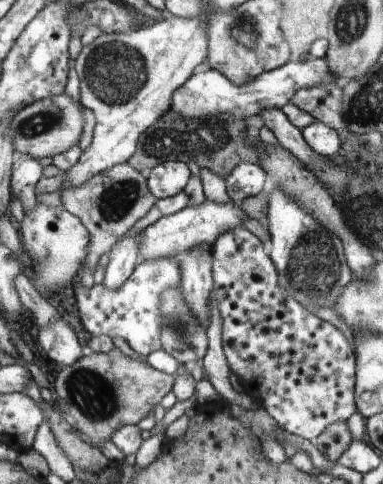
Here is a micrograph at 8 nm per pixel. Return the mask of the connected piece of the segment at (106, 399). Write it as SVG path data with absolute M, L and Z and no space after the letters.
M117 349L108 354L87 351L75 364L62 367L52 388L54 396L76 421L77 430L100 448L103 443L111 441L118 430L128 425L136 426L154 412L154 406L172 392L174 378L153 368L145 359L135 360Z

